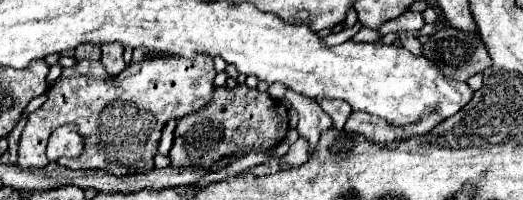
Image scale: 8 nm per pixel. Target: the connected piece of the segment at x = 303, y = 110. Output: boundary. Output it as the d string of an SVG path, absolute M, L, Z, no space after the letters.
M292 90L286 92L286 100L292 104L292 108L298 112L300 120L298 120L298 134L302 138L308 140L308 146L310 146L310 154L316 150L316 144L320 140L320 136L330 130L332 126L332 120L328 118L328 114L324 114L324 110L318 106L318 102L302 96L302 94L296 94Z

